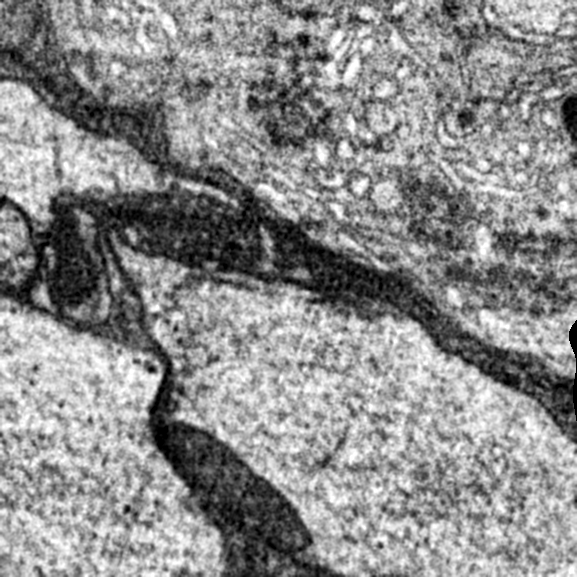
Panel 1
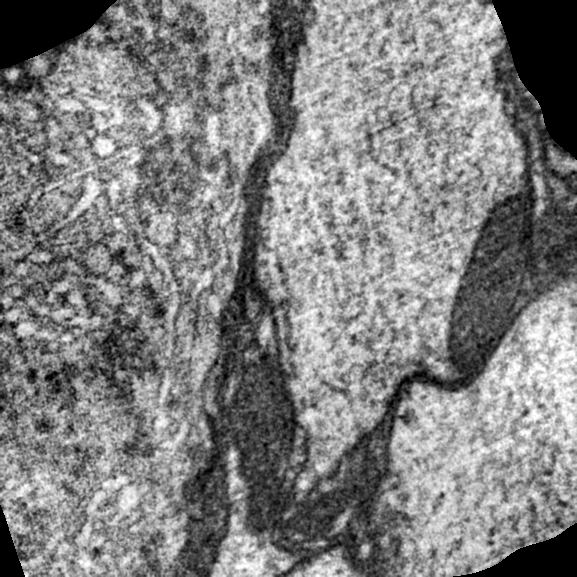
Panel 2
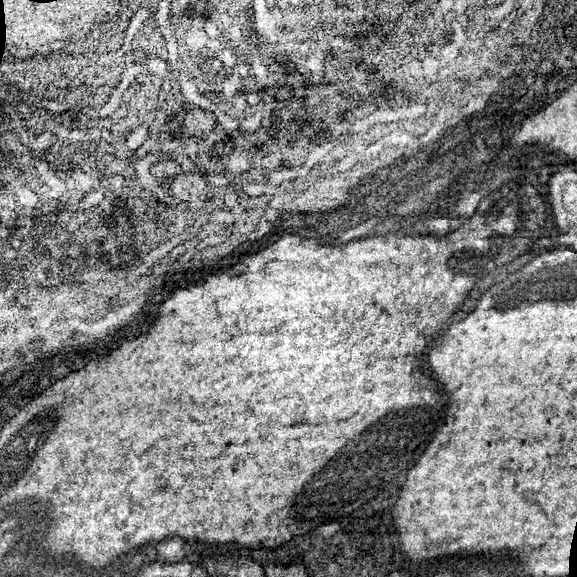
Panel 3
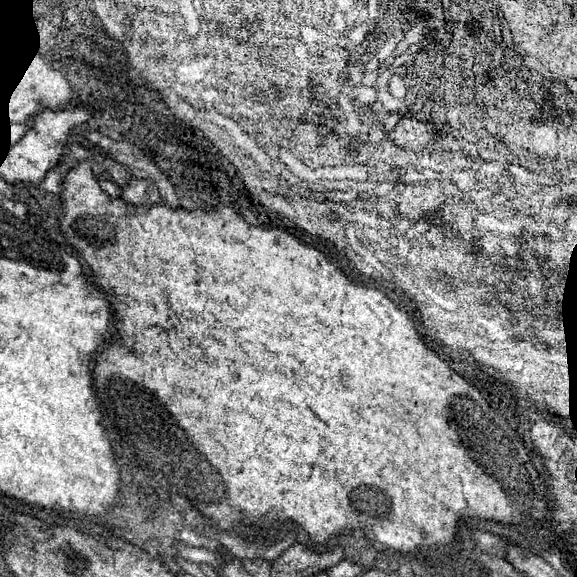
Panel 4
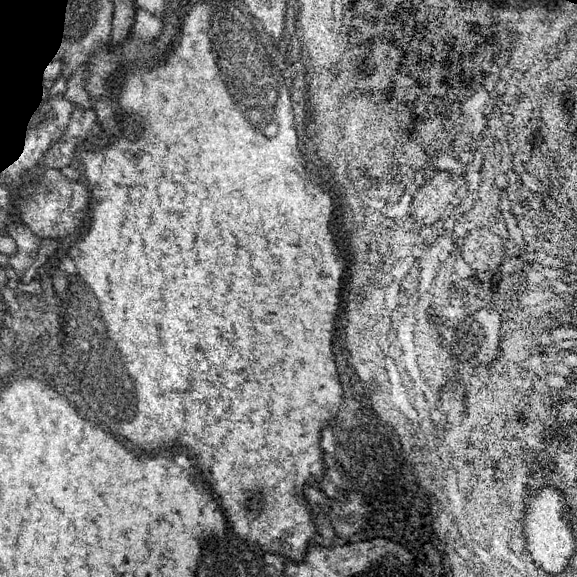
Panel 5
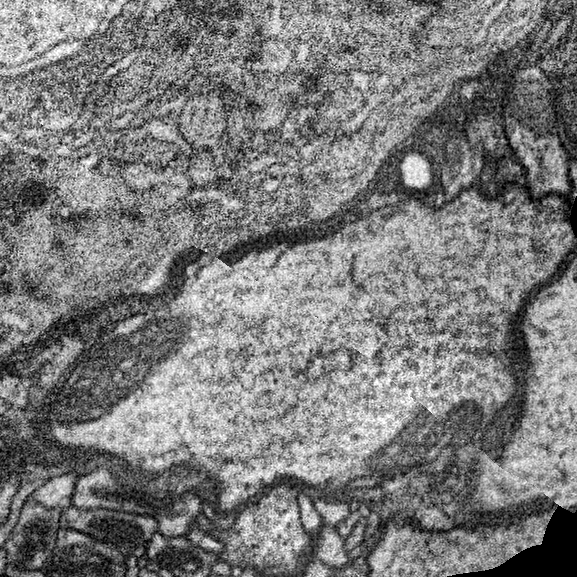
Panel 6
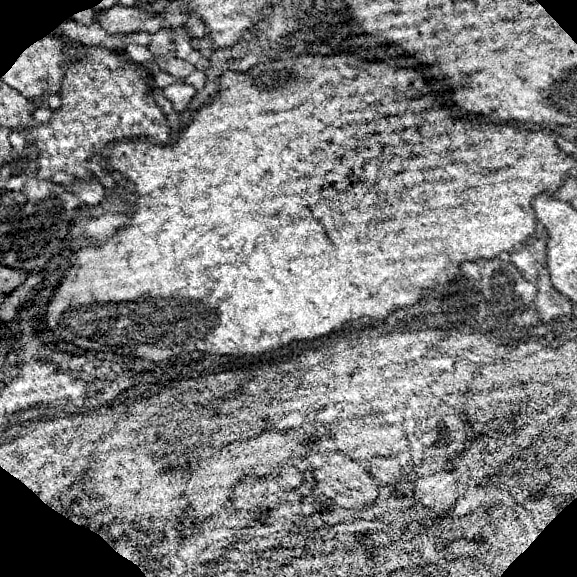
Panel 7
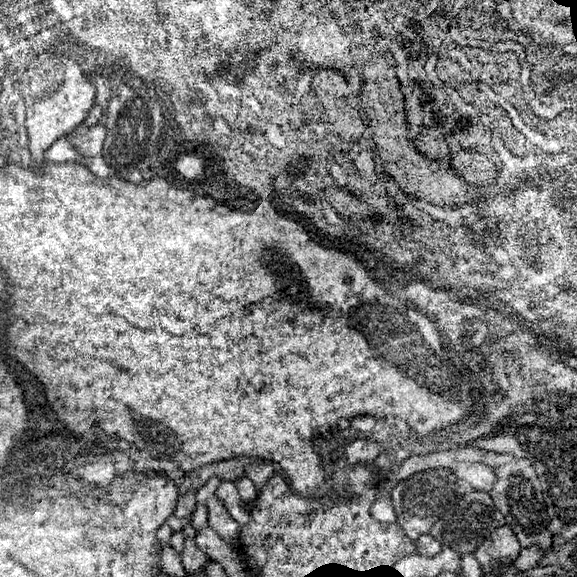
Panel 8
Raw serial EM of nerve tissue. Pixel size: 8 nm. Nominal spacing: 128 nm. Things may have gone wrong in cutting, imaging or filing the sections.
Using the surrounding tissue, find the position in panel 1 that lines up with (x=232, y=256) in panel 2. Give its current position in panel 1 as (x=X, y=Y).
(x=339, y=248)

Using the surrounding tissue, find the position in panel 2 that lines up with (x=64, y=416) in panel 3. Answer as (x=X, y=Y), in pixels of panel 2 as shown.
(x=331, y=42)

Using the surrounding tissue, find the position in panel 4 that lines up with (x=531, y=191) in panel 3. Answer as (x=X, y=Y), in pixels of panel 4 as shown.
(x=72, y=157)

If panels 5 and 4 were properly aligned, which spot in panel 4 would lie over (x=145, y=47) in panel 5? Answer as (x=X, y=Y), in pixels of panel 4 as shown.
(x=442, y=522)

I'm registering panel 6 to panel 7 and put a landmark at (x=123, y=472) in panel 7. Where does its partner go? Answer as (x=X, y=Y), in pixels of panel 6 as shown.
(x=31, y=260)

